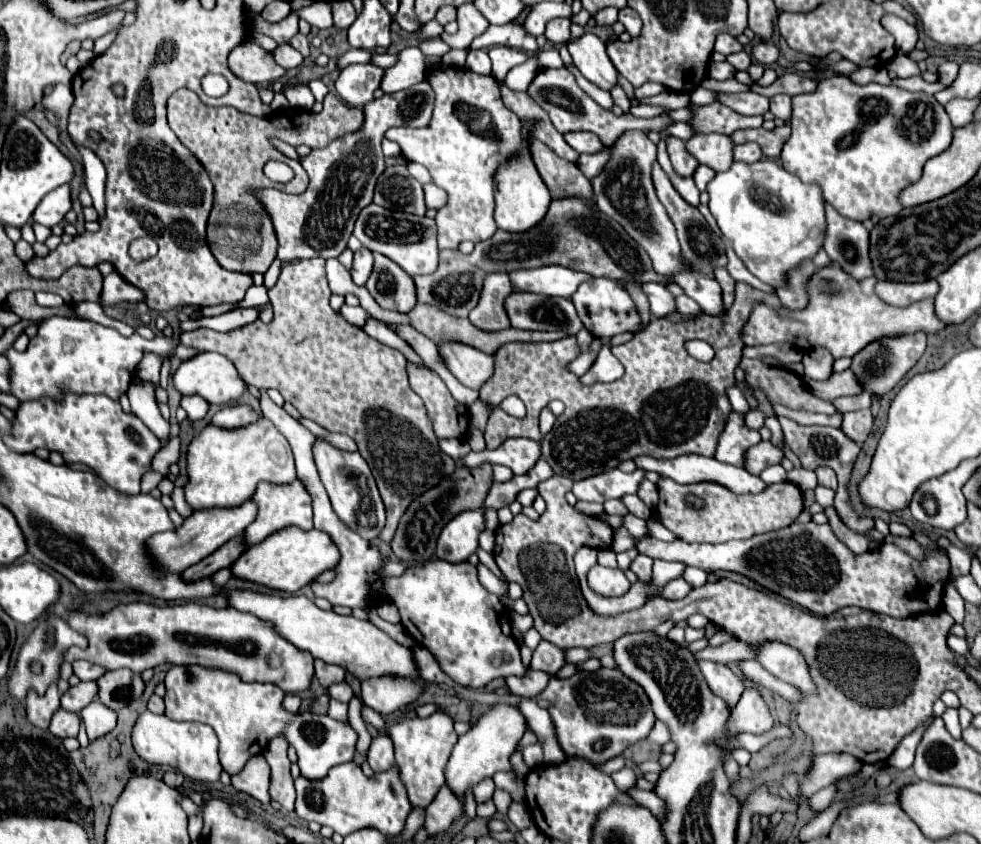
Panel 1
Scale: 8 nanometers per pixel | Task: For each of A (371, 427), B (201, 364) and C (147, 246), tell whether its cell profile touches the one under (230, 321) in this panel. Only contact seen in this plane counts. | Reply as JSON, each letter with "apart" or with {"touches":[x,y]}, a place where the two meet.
{"A":{"touches":[218,330]},"B":"apart","C":"apart"}

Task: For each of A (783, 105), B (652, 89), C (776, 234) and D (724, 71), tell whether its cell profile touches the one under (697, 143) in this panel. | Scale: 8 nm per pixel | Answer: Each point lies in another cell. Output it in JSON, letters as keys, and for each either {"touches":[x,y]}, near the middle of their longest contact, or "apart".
{"A":"apart","B":"apart","C":{"touches":[724,170]},"D":"apart"}

